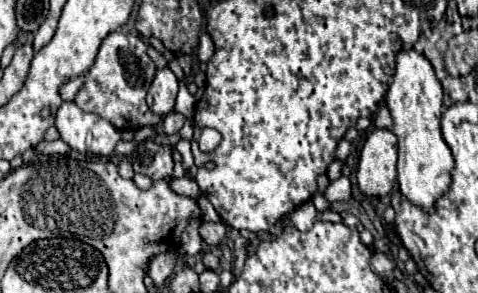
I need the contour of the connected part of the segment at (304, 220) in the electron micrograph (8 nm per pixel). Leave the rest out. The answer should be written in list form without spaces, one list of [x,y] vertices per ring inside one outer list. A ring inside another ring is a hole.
[[[306,201],[306,203],[302,203],[298,209],[294,209],[294,211],[290,213],[290,219],[292,219],[292,223],[294,223],[300,231],[310,229],[310,225],[314,225],[314,221],[316,221],[316,209],[314,209],[312,201]]]

